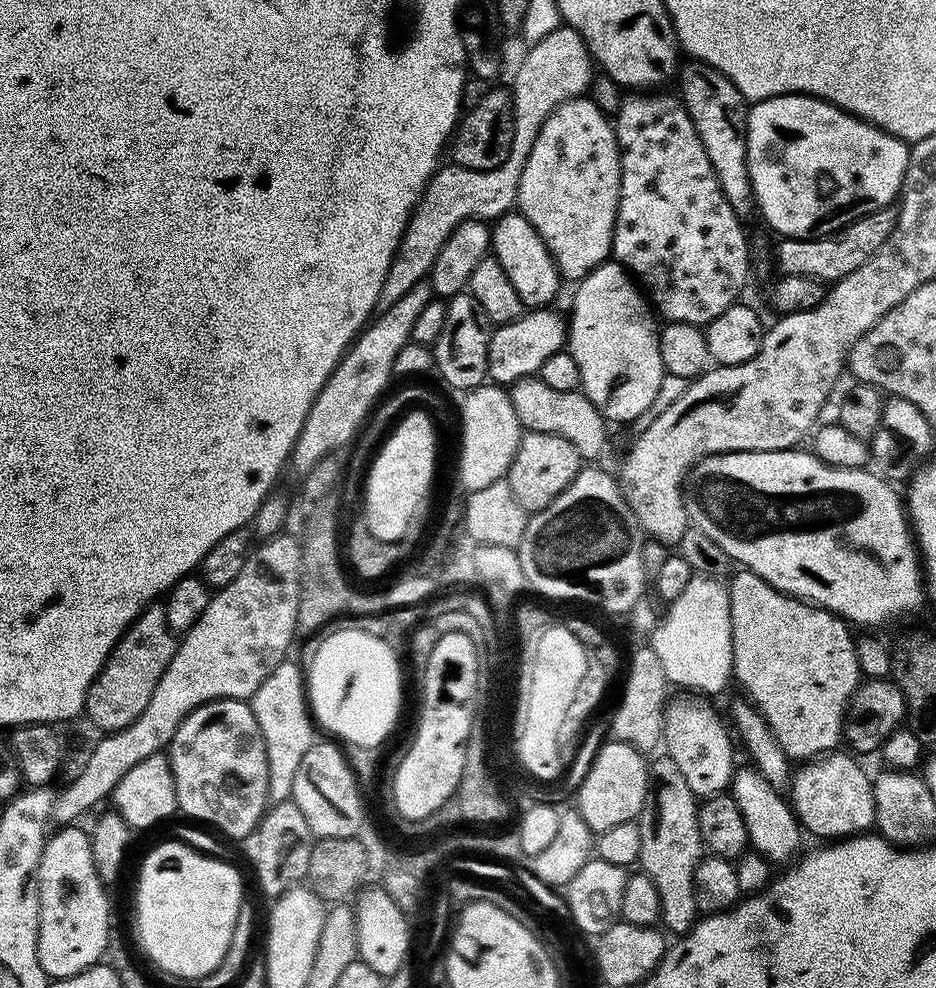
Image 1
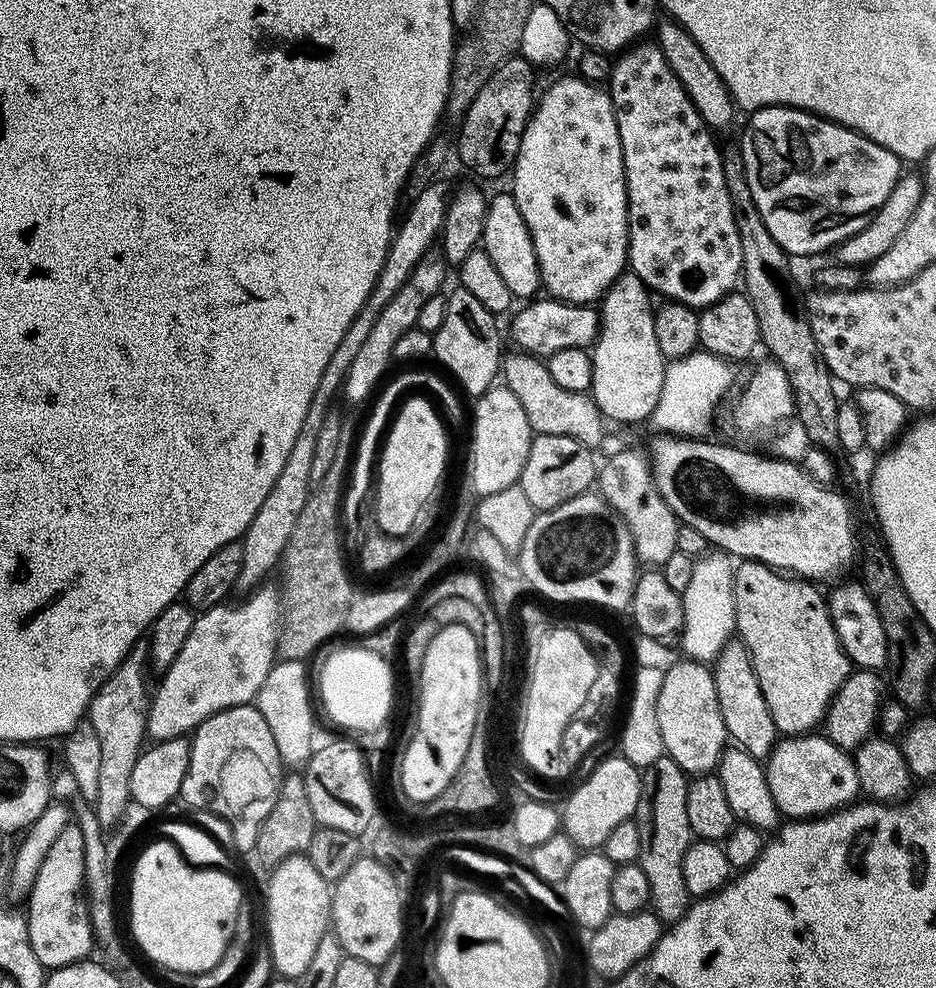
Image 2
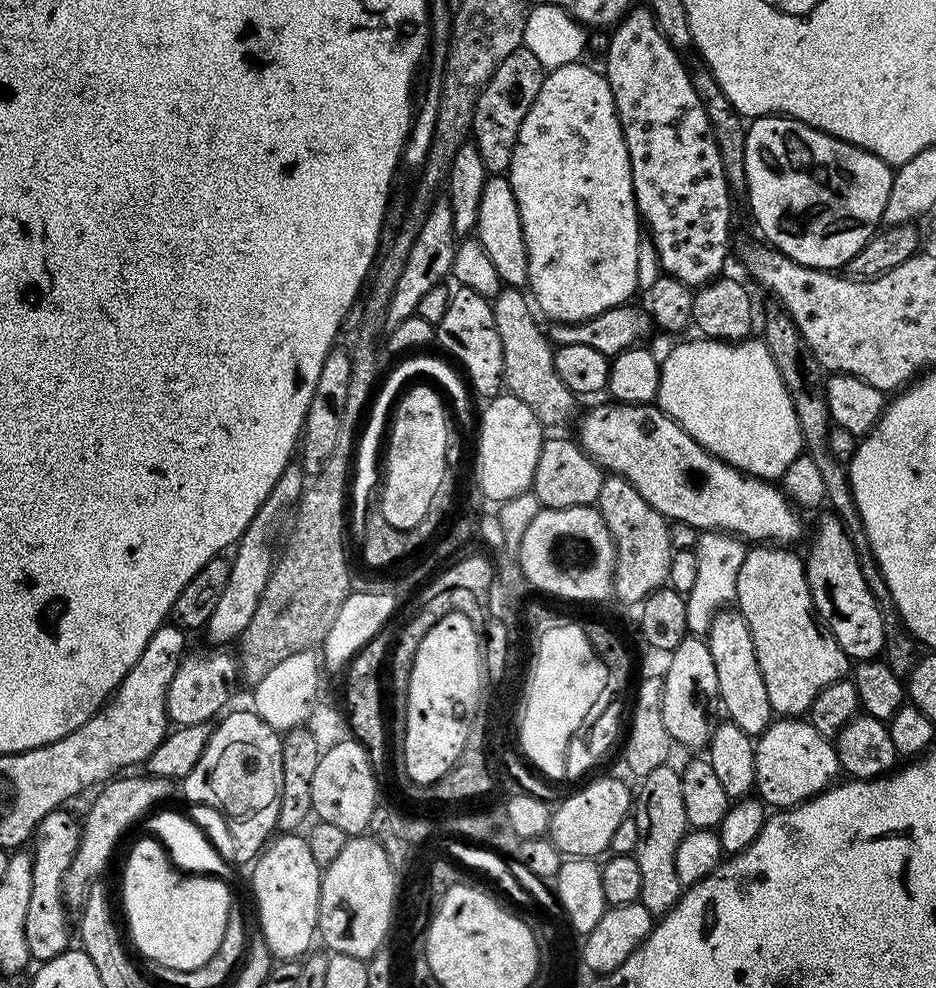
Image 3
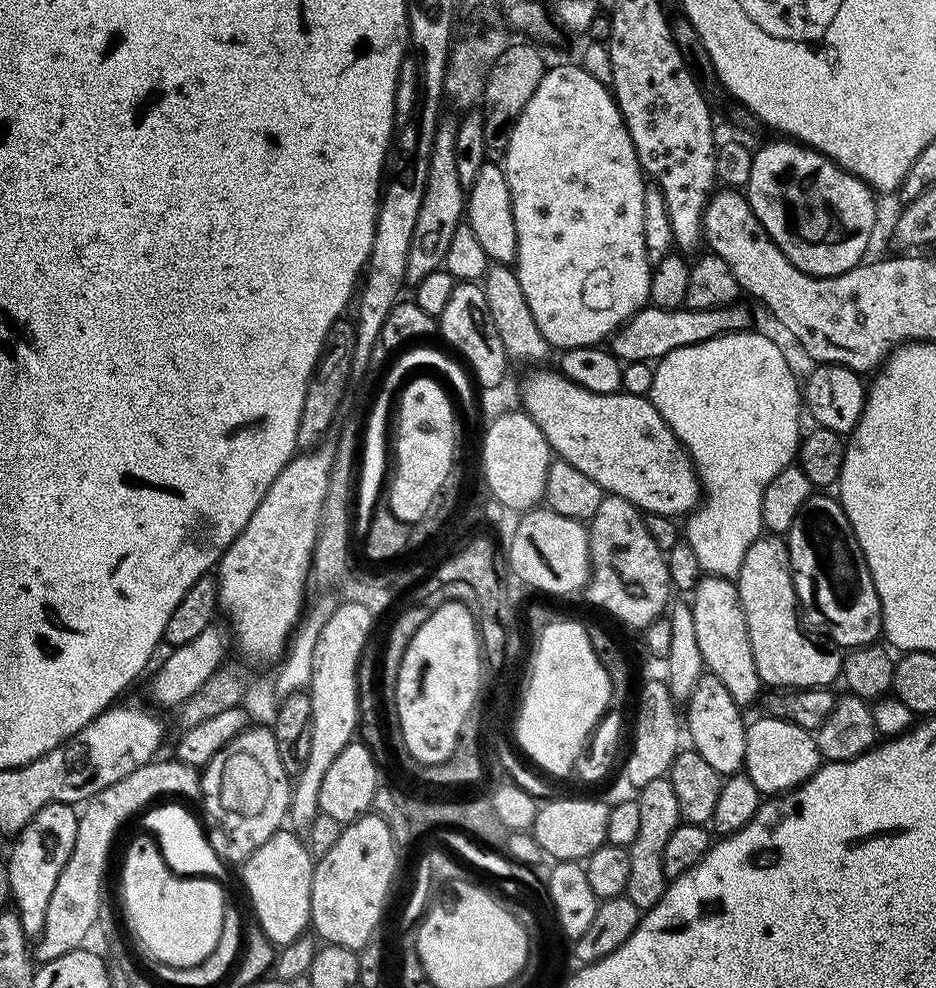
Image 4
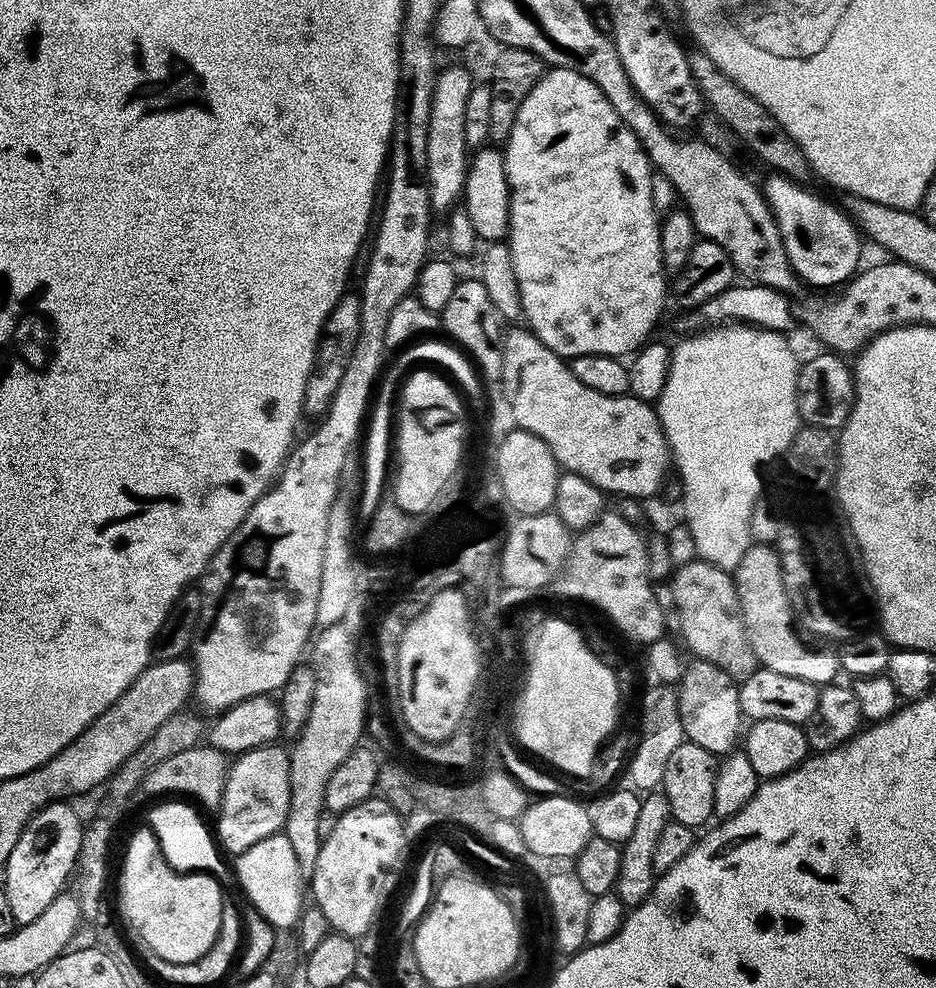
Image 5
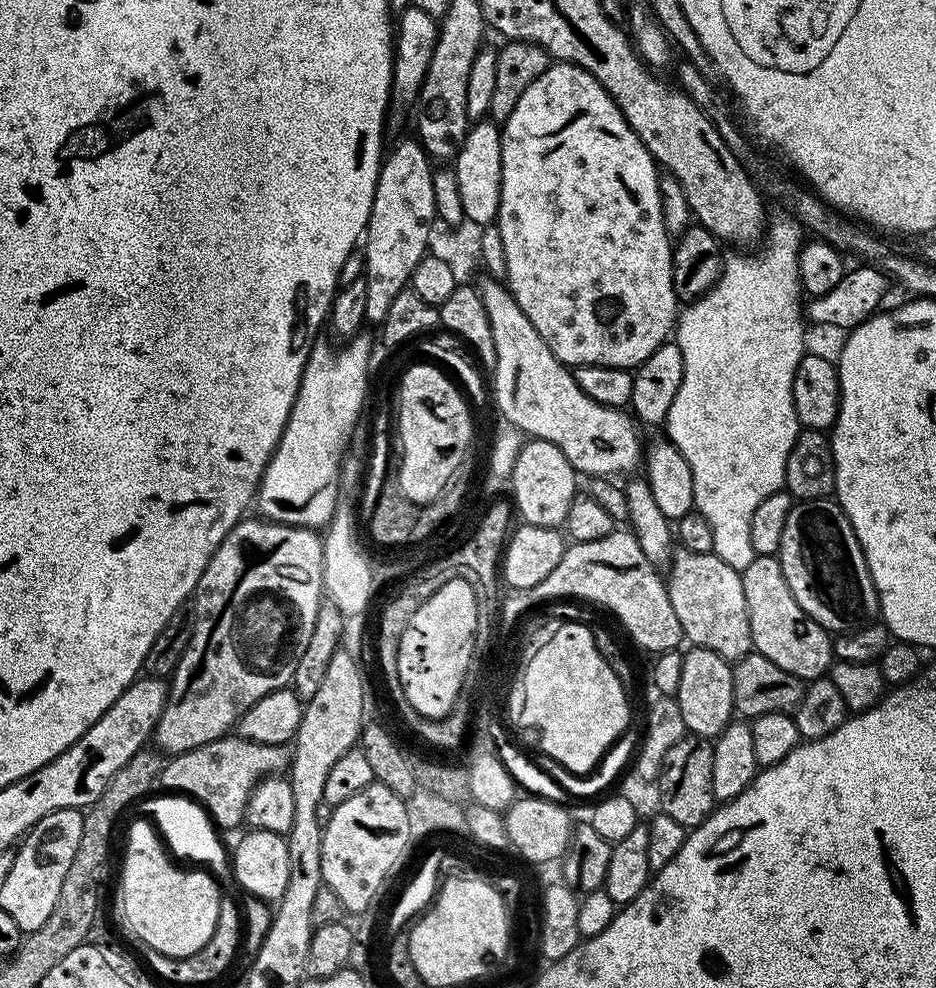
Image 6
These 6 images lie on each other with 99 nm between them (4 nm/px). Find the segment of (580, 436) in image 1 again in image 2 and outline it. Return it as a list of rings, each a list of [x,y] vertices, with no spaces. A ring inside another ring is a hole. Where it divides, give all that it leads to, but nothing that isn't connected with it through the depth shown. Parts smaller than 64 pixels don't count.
[[[512,350],[502,360],[502,384],[518,398],[522,410],[526,410],[526,422],[530,422],[533,433],[562,434],[566,438],[574,438],[593,450],[604,440],[604,424],[606,418],[600,413],[600,407],[586,392],[562,390],[554,377],[550,375],[547,363],[539,356],[532,356],[528,352]]]

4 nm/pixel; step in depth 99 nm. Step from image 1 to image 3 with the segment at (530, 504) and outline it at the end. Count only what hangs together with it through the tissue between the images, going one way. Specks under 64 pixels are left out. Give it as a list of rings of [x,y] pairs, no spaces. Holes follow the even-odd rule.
[[[564,436],[545,439],[542,450],[538,454],[538,466],[534,466],[534,478],[530,491],[536,496],[541,509],[546,508],[573,508],[582,506],[587,508],[595,505],[598,494],[602,494],[602,482],[606,473],[575,439],[567,440]]]

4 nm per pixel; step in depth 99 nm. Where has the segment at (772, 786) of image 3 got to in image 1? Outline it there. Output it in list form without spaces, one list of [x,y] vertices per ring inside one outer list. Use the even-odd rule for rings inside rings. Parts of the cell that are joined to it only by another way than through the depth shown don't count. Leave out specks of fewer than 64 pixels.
[[[840,751],[801,763],[793,771],[790,789],[790,803],[801,829],[807,835],[809,832],[812,836],[825,836],[823,839],[828,842],[867,833],[876,822],[873,777],[870,772],[868,776],[855,755]]]

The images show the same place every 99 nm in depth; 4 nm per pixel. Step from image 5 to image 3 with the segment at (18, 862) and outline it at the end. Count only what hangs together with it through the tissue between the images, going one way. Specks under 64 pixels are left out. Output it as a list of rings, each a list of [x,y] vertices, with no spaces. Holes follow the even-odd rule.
[[[57,810],[46,814],[34,833],[32,854],[32,885],[30,886],[30,907],[26,910],[26,946],[33,961],[43,962],[58,958],[58,954],[69,951],[68,915],[64,903],[64,879],[80,845],[81,821],[76,820],[68,810]]]

